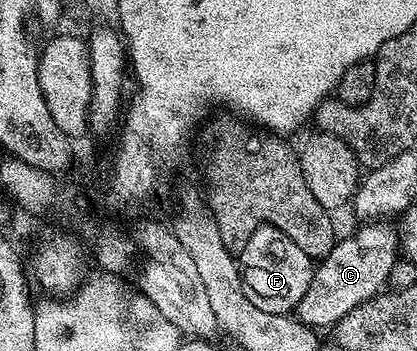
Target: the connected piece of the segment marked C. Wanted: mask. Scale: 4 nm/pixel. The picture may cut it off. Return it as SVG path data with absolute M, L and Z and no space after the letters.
M384 220L369 221L361 225L361 230L353 232L349 238L341 237L336 246L319 259L312 272L312 283L306 288L306 296L296 306L294 317L297 322L313 328L331 328L342 320L358 304L375 298L388 286L390 268L400 254L400 235L395 225L387 226Z

